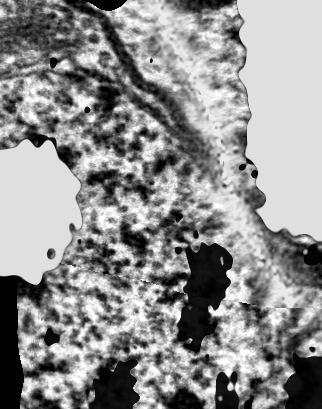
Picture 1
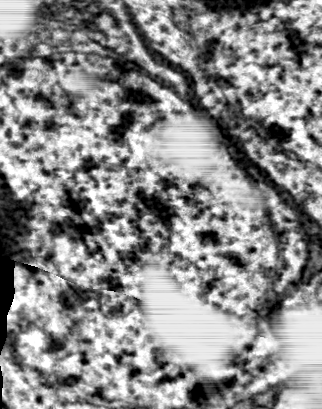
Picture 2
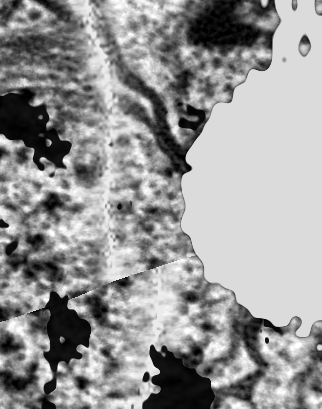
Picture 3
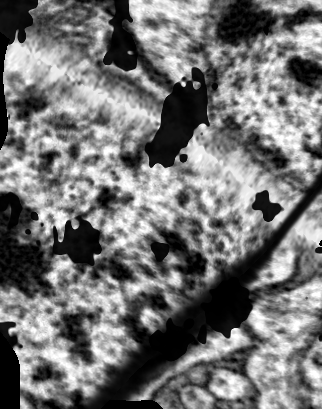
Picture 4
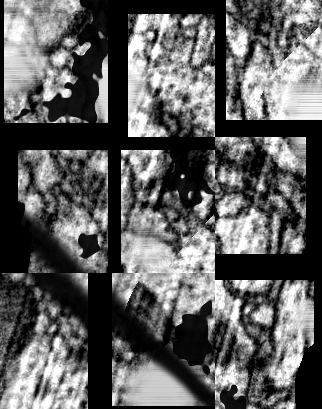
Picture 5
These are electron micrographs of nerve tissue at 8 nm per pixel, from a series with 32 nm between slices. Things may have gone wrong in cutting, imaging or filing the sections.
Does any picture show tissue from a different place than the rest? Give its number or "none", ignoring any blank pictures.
5

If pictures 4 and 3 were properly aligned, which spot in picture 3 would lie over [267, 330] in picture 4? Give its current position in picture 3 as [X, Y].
[271, 352]

